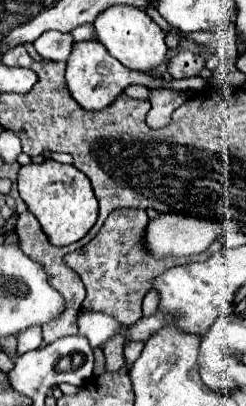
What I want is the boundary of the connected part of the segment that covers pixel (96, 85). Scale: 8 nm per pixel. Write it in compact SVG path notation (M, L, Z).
M96 38L92 40L82 40L82 42L74 42L72 46L72 54L68 58L68 68L66 68L66 80L68 80L68 88L72 98L86 110L102 110L108 104L112 104L112 100L124 92L126 86L130 84L144 84L149 89L152 88L172 88L175 90L192 89L194 91L202 91L204 88L212 87L209 79L202 77L192 77L181 80L172 80L164 82L164 80L154 80L152 76L146 76L142 72L136 70L128 70L122 64L118 64L118 60L114 60L108 52L106 46L102 42L98 42Z

